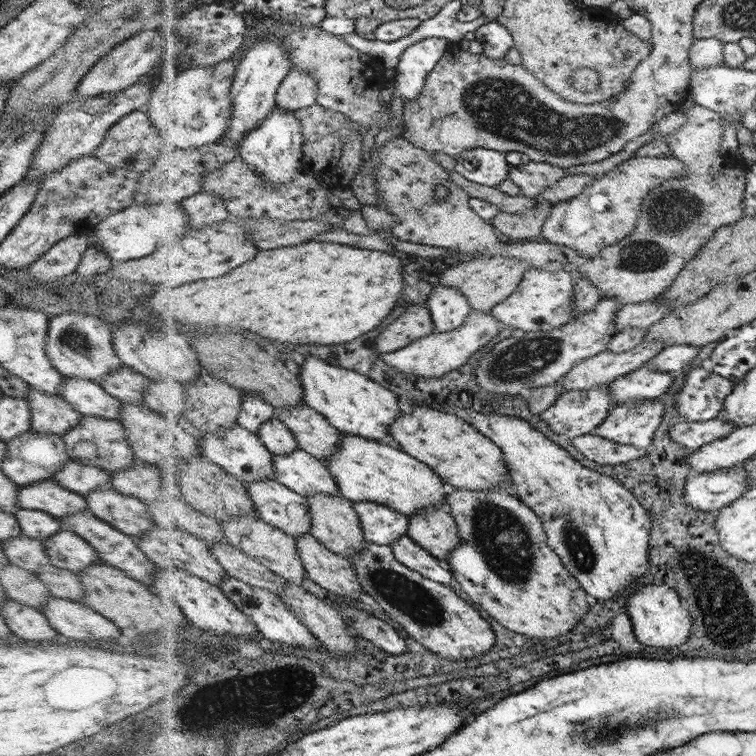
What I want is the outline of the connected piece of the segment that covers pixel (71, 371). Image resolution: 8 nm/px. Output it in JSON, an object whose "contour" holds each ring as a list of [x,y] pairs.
{"contour":[[[77,308],[70,313],[56,315],[48,320],[46,354],[63,376],[85,378],[101,384],[107,376],[124,365],[116,354],[112,330],[113,327],[98,315],[79,313]]]}

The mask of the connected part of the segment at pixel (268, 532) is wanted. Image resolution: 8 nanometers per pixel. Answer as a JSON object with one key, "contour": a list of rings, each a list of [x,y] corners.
{"contour":[[[259,516],[234,517],[224,523],[226,540],[246,551],[260,564],[264,564],[273,572],[288,581],[300,582],[309,578],[307,567],[304,566],[297,538],[287,534],[286,531],[266,522]]]}

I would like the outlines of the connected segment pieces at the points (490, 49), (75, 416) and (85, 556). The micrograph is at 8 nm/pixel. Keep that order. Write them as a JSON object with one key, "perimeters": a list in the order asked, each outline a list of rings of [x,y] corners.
{"perimeters":[[[[490,21],[484,26],[480,26],[474,32],[476,41],[482,44],[484,52],[482,55],[490,59],[504,59],[506,53],[515,45],[510,32],[497,21]]],[[[31,387],[26,400],[31,410],[31,430],[66,434],[81,423],[82,415],[60,394],[52,396],[43,390]]],[[[62,531],[42,540],[49,563],[58,569],[81,574],[100,562],[97,552],[89,542],[74,532]]]]}

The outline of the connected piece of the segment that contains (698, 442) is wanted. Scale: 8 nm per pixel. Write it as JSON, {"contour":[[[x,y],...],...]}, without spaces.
{"contour":[[[719,417],[704,422],[683,421],[669,428],[669,438],[678,446],[696,450],[705,444],[726,438],[735,428],[733,422]]]}

